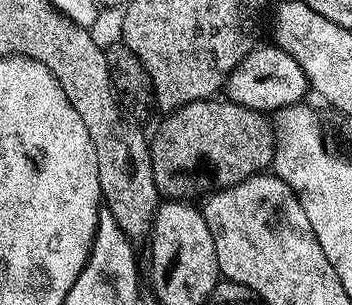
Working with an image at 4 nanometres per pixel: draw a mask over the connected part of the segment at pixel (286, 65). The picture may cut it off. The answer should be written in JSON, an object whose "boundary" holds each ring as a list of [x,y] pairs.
{"boundary":[[[276,43],[268,44],[258,44],[245,56],[243,63],[235,67],[227,86],[228,100],[266,115],[288,105],[302,104],[306,100],[305,93],[310,92],[303,67],[299,67],[299,63],[295,63],[295,59],[291,59],[291,55],[287,55],[287,51],[280,49]]]}

